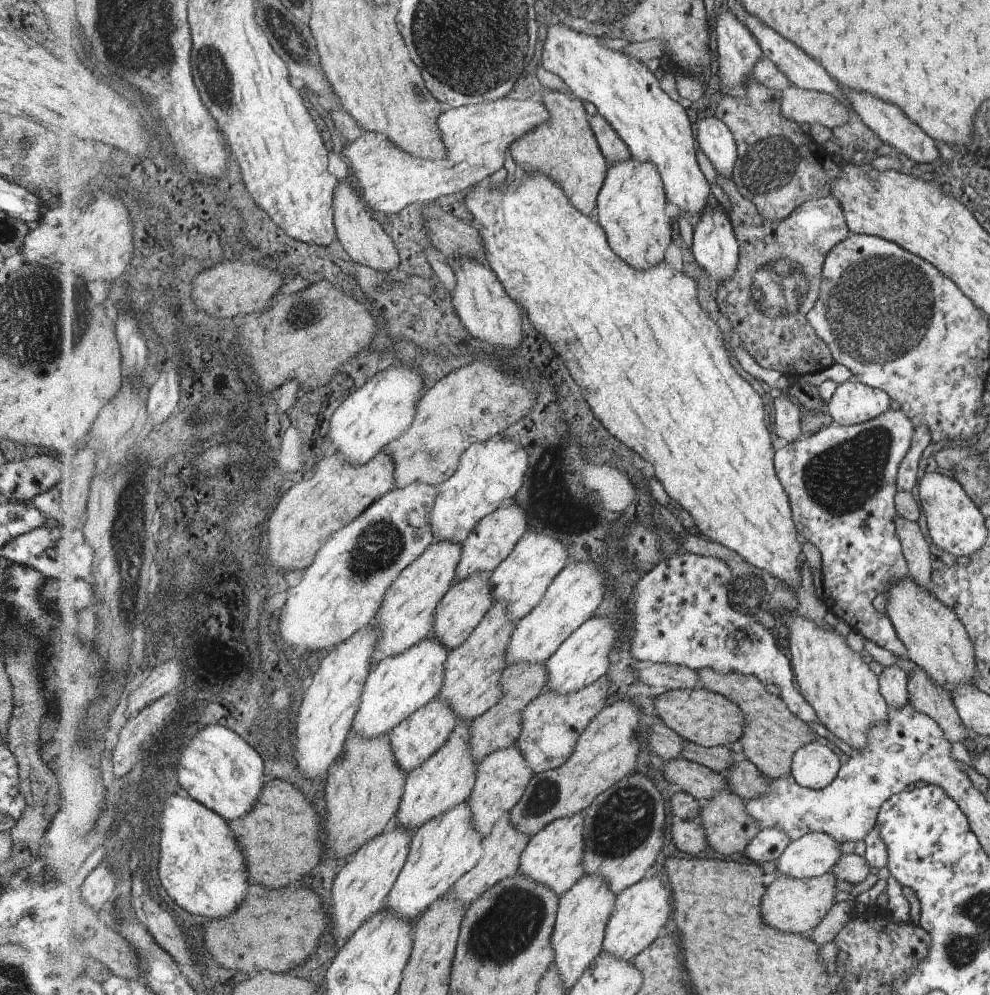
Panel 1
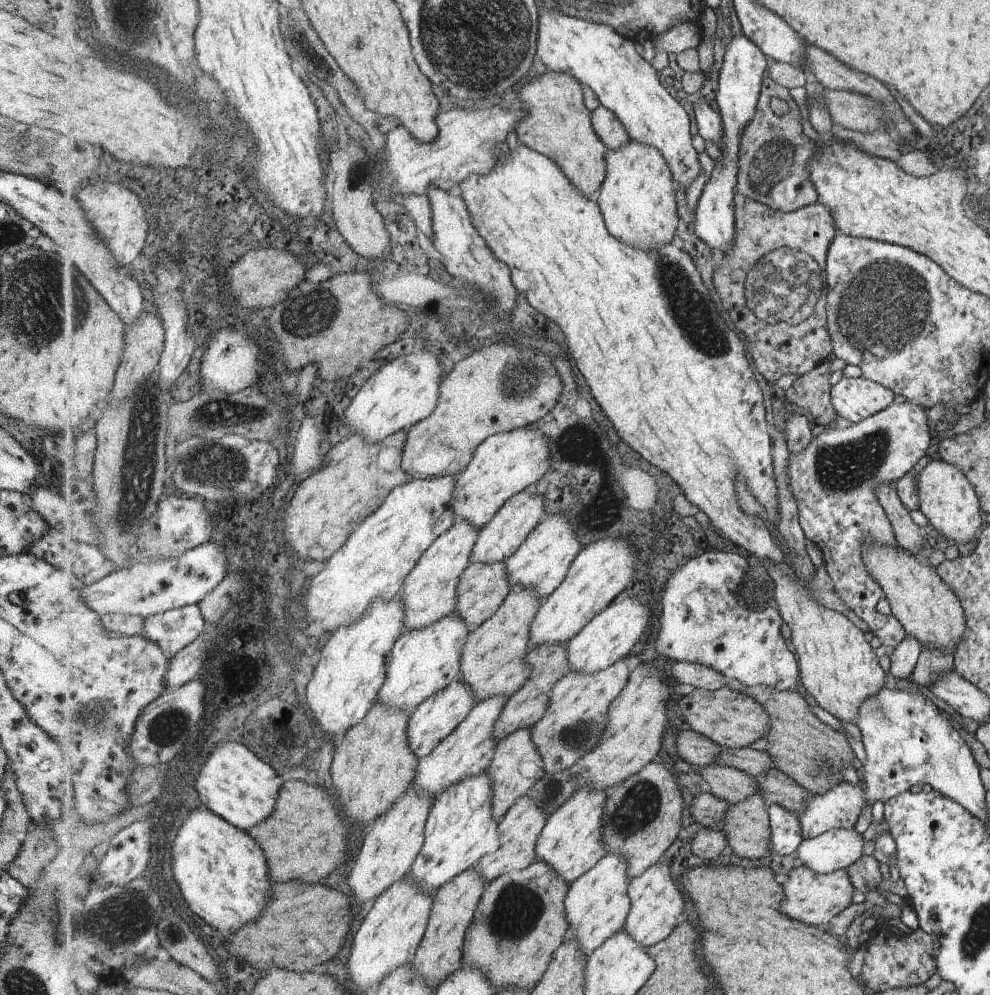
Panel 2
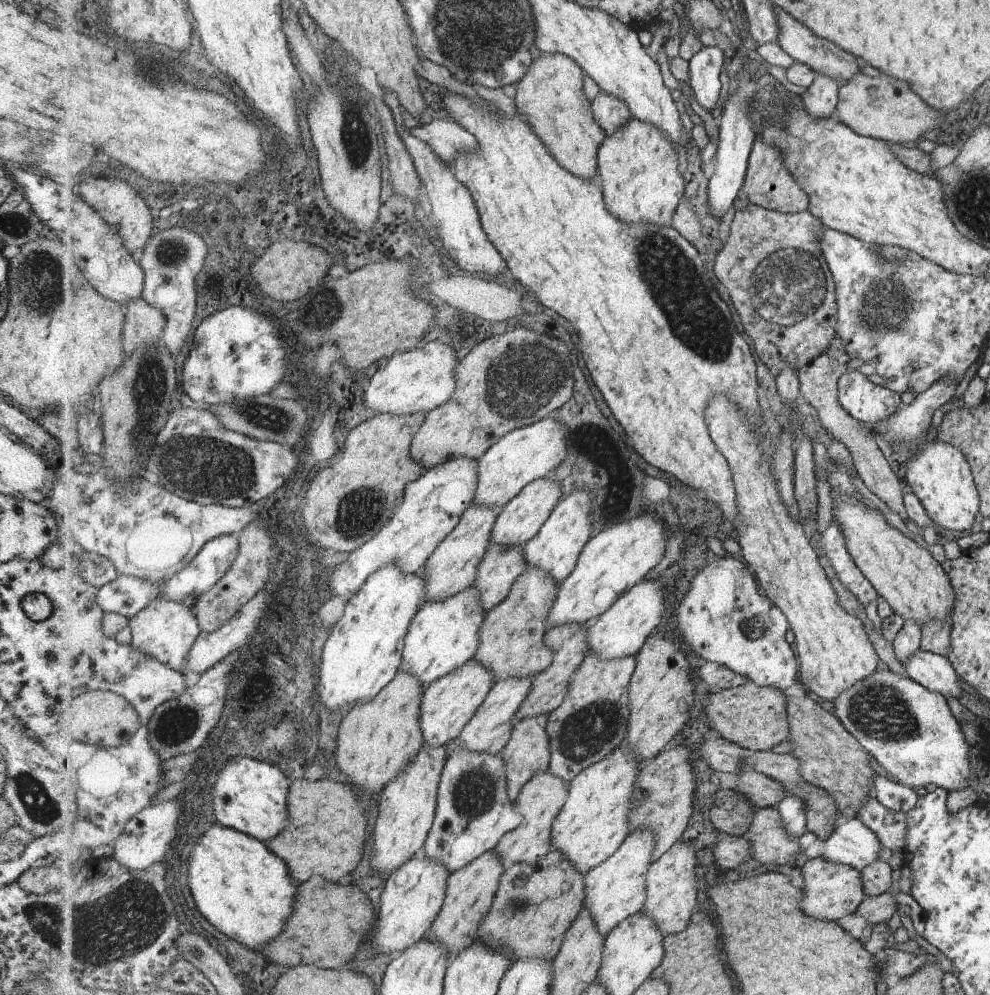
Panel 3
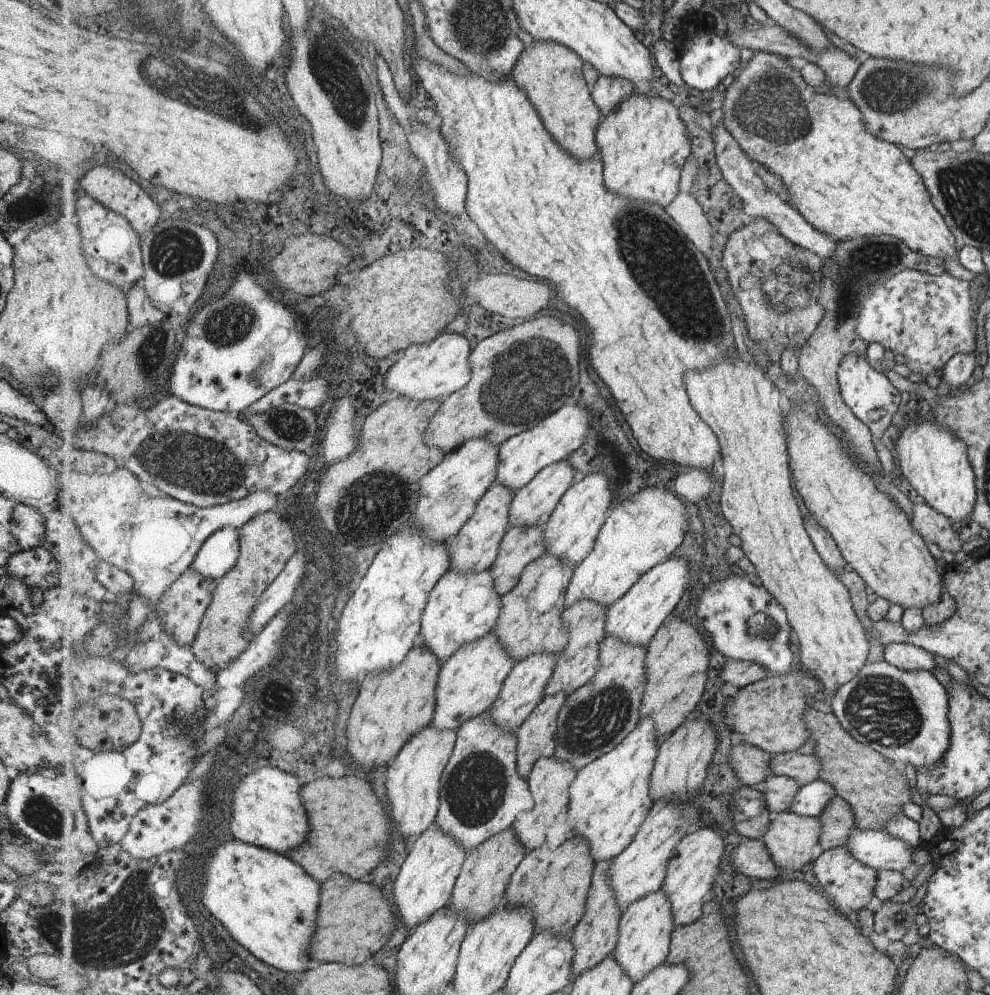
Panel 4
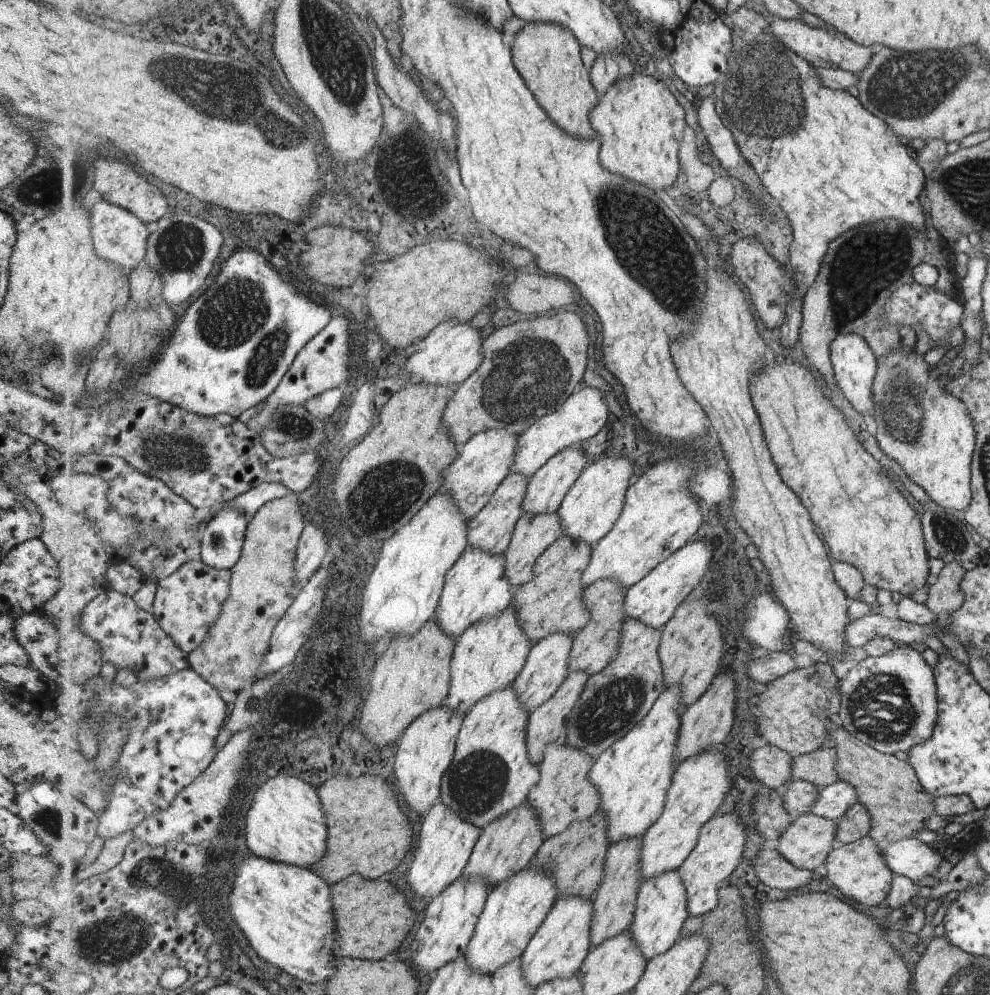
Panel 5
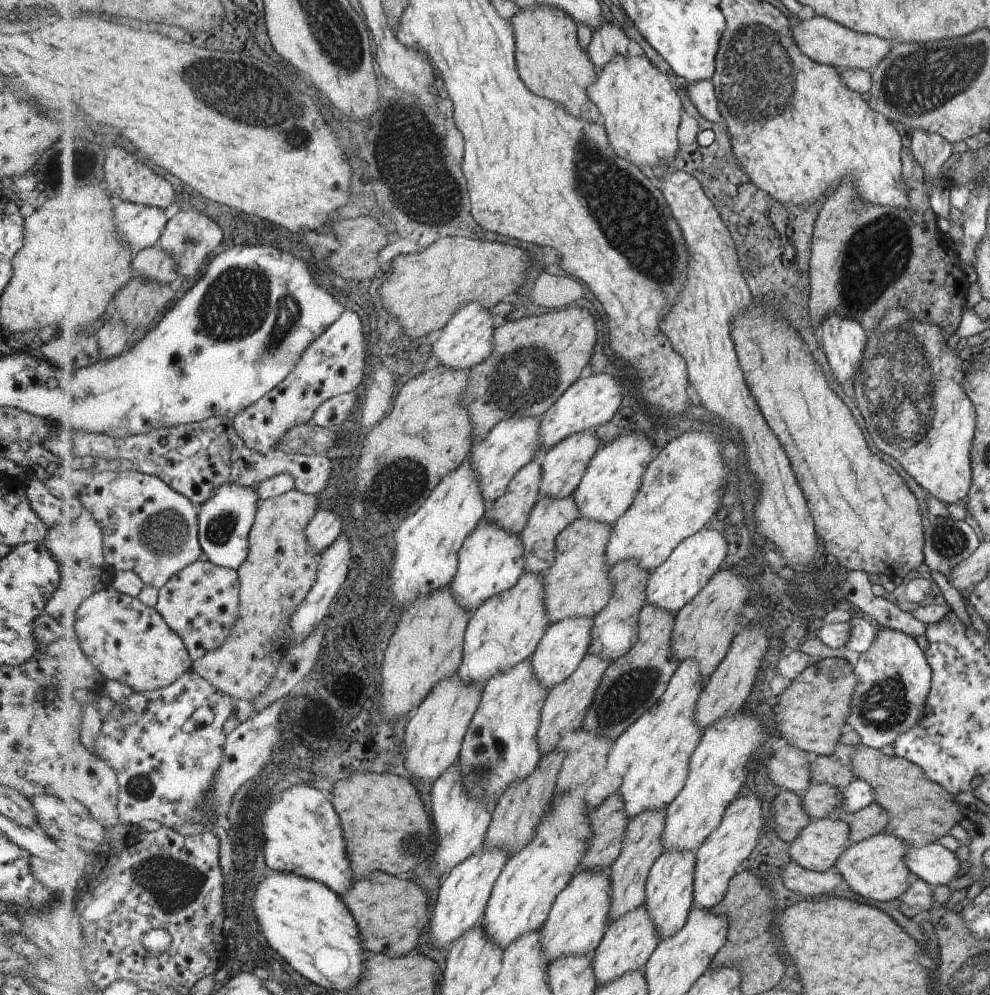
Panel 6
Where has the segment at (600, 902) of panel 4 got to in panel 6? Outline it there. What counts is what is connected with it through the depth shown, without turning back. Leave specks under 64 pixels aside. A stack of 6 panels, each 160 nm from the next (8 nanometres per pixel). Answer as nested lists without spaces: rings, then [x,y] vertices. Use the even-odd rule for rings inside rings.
[[[647,810],[635,820],[630,820],[623,838],[623,850],[619,859],[610,868],[611,874],[611,909],[609,912],[609,925],[615,924],[621,916],[641,908],[646,904],[647,882],[657,863],[657,860],[664,854],[663,832],[665,832],[665,820],[667,820],[667,811],[665,810]]]

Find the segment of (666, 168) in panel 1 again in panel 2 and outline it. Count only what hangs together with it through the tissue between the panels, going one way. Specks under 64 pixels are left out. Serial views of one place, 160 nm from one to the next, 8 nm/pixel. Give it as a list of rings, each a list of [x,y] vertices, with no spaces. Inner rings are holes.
[[[543,8],[540,12],[540,33],[538,38],[538,55],[548,70],[571,73],[580,82],[585,83],[599,100],[599,104],[610,108],[623,121],[633,141],[650,144],[659,148],[666,156],[674,174],[677,186],[687,188],[699,174],[699,152],[693,146],[691,118],[681,106],[670,88],[659,80],[657,70],[637,52],[635,41],[617,32],[611,25],[567,14],[562,10]]]

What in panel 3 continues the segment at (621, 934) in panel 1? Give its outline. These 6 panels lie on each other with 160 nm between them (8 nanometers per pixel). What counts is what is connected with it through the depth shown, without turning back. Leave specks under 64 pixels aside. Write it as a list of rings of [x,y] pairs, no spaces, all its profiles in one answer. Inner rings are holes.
[[[677,841],[661,858],[650,864],[643,911],[656,920],[665,936],[683,932],[690,926],[692,916],[697,911],[697,892],[703,884],[702,871],[697,864],[697,850],[687,841]]]

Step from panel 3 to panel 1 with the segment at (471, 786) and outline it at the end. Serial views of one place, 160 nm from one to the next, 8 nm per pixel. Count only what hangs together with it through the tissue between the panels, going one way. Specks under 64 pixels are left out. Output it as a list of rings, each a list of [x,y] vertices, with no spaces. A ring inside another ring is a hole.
[[[469,800],[426,822],[413,836],[409,860],[387,902],[389,909],[406,921],[416,922],[427,907],[450,892],[462,876],[481,862],[486,855],[484,838],[475,826]]]

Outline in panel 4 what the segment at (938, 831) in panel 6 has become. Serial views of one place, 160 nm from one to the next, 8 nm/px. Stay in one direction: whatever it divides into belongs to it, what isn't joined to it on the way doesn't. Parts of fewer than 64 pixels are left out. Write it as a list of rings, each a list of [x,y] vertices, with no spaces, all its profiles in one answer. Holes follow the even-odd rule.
[[[809,708],[804,718],[816,742],[815,754],[822,758],[822,764],[831,766],[831,770],[822,774],[821,779],[830,782],[838,796],[852,804],[856,812],[857,828],[864,831],[886,830],[890,821],[903,815],[903,806],[911,802],[911,787],[907,783],[903,764],[896,763],[872,746],[855,740],[842,727],[834,712],[825,713]]]

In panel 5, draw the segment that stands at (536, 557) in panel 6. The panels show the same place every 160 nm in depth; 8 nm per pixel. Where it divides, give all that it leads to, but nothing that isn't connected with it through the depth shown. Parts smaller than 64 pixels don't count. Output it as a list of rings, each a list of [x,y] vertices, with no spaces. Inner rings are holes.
[[[559,512],[527,513],[519,520],[514,532],[514,539],[505,553],[506,573],[515,588],[520,588],[534,579],[534,572],[542,554],[556,541],[563,537],[564,524]]]

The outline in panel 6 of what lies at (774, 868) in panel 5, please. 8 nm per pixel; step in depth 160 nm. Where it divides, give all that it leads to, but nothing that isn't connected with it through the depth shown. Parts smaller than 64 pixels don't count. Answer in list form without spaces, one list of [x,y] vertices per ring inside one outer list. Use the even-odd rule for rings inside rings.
[[[793,861],[784,866],[782,878],[785,878],[783,882],[787,884],[789,890],[805,898],[830,895],[835,888],[839,888],[839,884],[845,883],[836,867],[825,871],[813,871]]]

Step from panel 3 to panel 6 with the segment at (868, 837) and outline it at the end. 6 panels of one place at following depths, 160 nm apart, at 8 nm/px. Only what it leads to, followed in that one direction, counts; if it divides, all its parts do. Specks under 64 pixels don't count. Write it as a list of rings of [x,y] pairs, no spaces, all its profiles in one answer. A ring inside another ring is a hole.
[[[935,843],[923,848],[909,848],[905,854],[905,864],[913,879],[923,880],[931,887],[946,885],[959,872],[959,860],[954,852]]]

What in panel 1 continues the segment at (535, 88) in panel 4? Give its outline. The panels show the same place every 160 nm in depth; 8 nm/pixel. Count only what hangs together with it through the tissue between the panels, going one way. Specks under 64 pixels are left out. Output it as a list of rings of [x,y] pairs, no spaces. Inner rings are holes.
[[[569,89],[565,92],[550,90],[541,100],[549,111],[550,119],[518,138],[510,146],[511,156],[517,167],[529,172],[547,173],[563,187],[573,205],[586,215],[596,216],[598,196],[606,182],[610,165],[599,146],[590,117],[583,106],[584,100]]]

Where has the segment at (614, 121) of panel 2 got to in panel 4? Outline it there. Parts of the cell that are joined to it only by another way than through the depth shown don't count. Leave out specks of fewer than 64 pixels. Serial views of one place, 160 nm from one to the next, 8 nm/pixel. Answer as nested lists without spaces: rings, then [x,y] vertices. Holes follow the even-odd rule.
[[[600,75],[592,92],[603,116],[607,116],[635,92],[635,86],[623,77]]]

